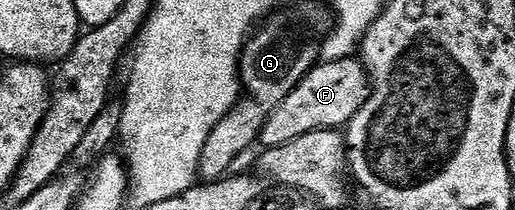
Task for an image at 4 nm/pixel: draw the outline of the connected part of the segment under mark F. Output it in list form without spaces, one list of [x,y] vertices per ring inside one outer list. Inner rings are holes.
[[[356,58],[330,60],[313,66],[308,73],[278,102],[278,106],[266,118],[266,126],[262,126],[259,143],[264,148],[286,146],[286,142],[294,142],[294,138],[302,138],[302,134],[310,134],[318,130],[343,129],[362,110],[368,100],[370,77],[361,61]]]

